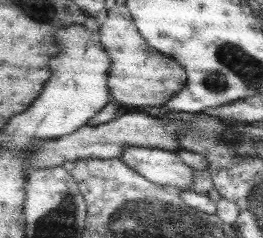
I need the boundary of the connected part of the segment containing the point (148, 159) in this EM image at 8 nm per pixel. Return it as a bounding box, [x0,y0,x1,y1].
[121,147,193,189]

